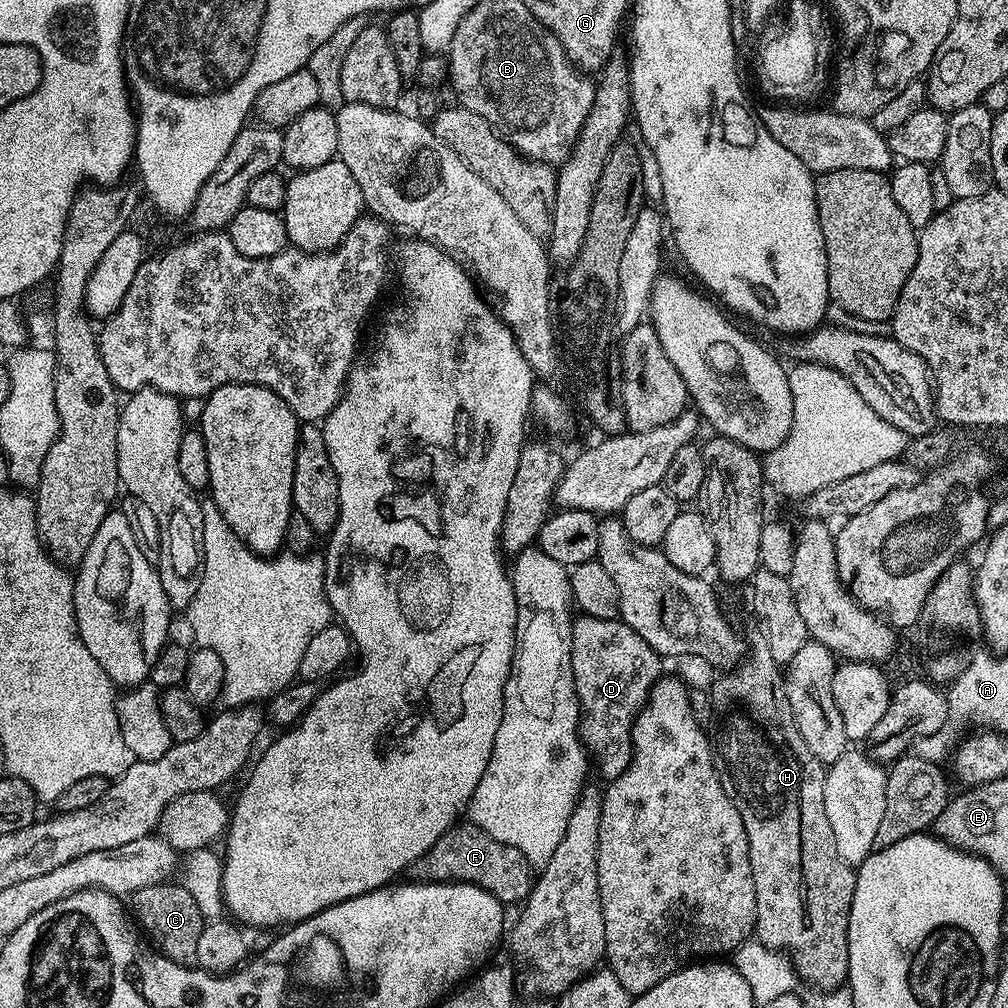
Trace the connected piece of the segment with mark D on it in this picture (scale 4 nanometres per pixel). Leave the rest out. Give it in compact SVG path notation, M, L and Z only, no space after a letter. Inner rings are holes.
M581 615L572 621L572 669L574 670L574 682L576 683L576 697L580 699L580 743L584 745L589 757L594 761L594 768L605 776L605 781L611 782L618 779L626 770L626 766L630 766L632 761L632 723L636 720L636 715L647 702L652 687L662 675L660 669L662 657L660 653L655 652L651 646L642 638L638 638L638 634L623 620L617 618L615 620L595 620L593 616Z

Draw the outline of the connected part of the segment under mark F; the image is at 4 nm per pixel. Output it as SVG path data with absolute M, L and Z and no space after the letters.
M471 822L453 824L422 858L412 863L411 875L420 882L455 882L458 884L476 884L482 890L494 894L501 904L519 905L528 899L534 883L534 865L525 858L522 850L498 842L489 832L483 832Z

